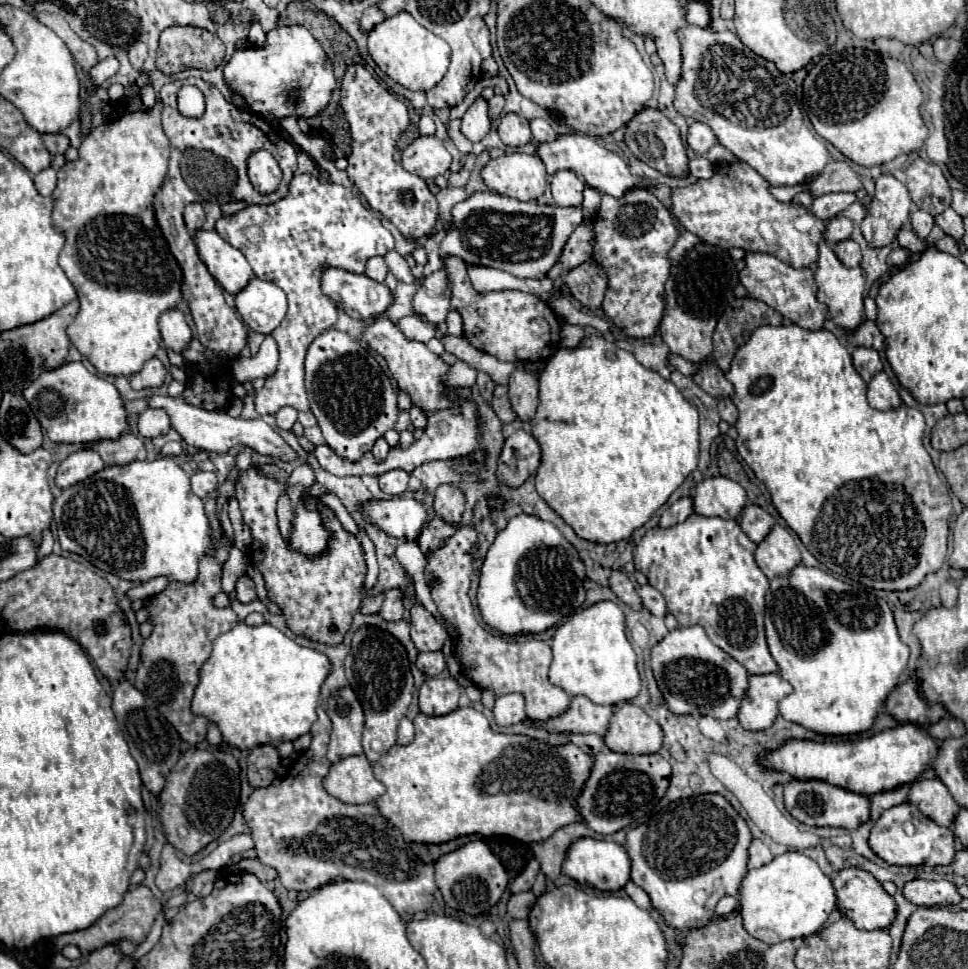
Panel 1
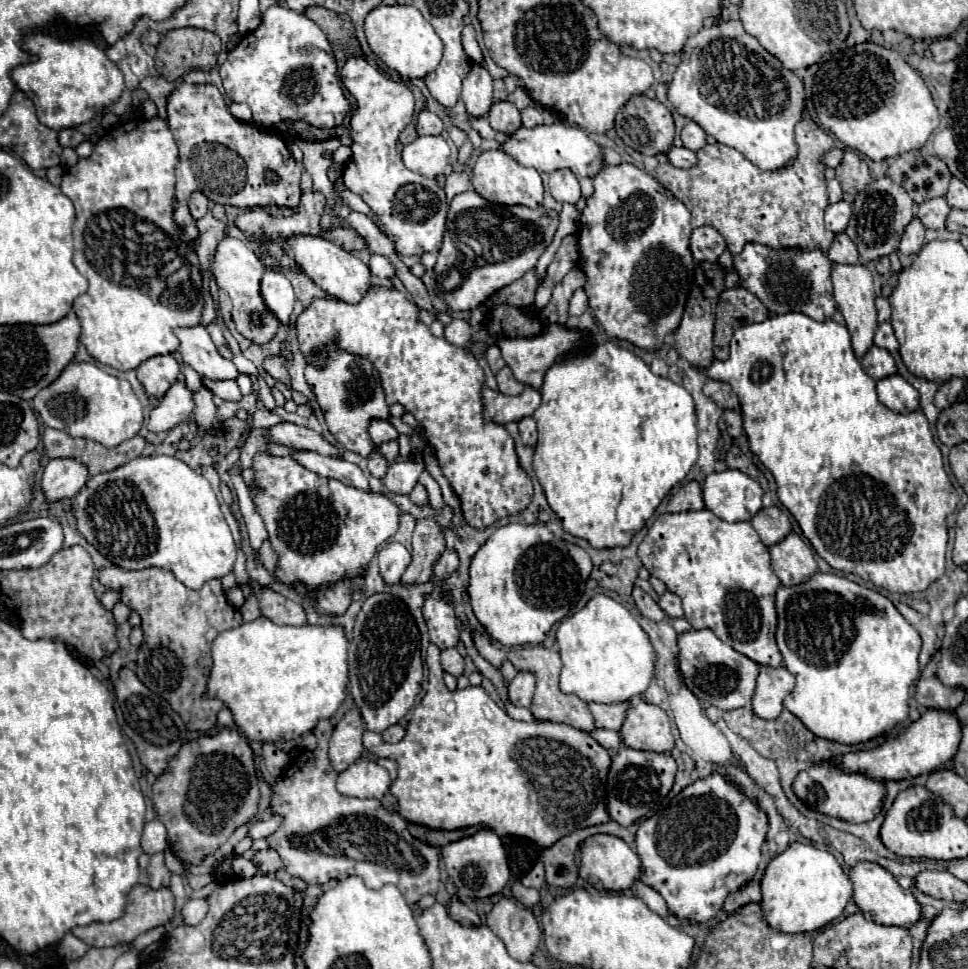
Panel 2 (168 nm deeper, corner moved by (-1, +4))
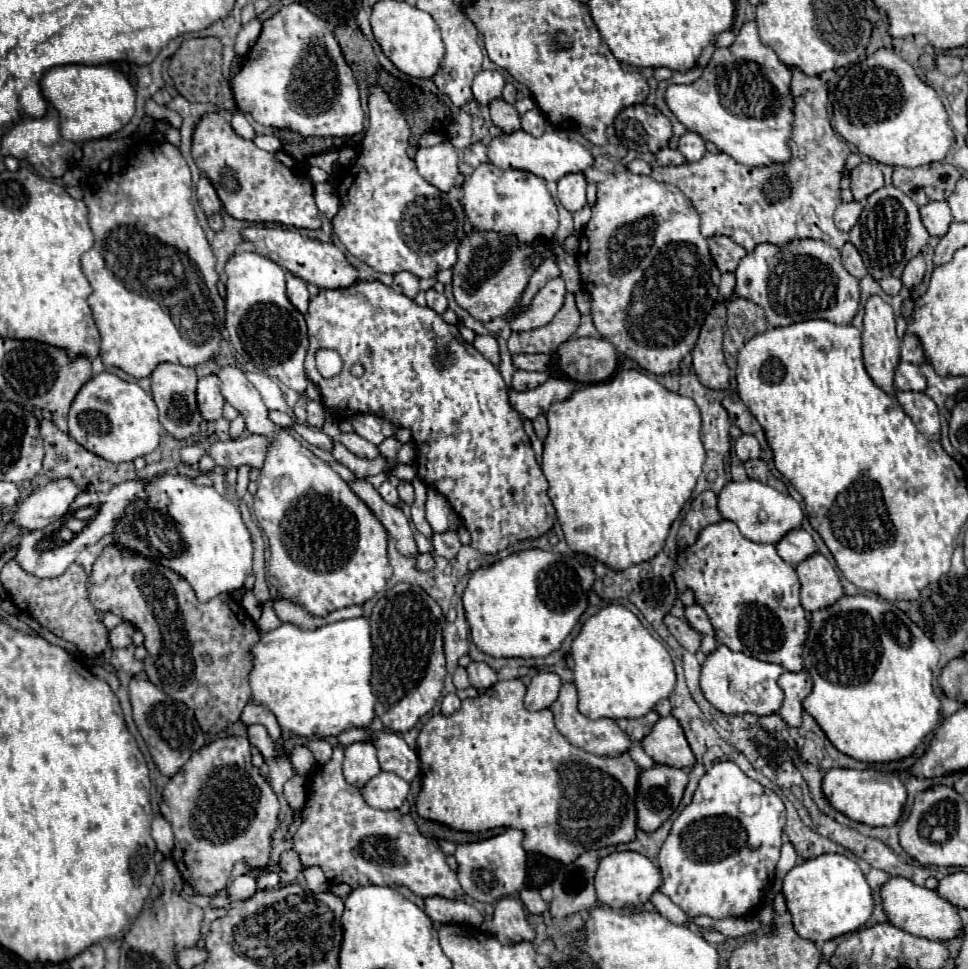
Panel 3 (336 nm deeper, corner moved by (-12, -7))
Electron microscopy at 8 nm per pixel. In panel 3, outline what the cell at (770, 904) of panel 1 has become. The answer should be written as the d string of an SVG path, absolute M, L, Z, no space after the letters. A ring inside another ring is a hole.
M823 854L791 868L783 878L781 892L793 916L797 934L815 944L823 944L831 938L863 928L873 912L873 892L863 872L857 862L843 854Z

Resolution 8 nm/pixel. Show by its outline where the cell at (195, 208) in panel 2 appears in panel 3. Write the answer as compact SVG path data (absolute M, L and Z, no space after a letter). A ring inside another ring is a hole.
M201 174L199 182L197 182L197 198L199 198L199 204L201 204L201 208L203 208L203 212L207 216L219 212L221 200L219 200L219 196L217 196L211 180L205 174Z

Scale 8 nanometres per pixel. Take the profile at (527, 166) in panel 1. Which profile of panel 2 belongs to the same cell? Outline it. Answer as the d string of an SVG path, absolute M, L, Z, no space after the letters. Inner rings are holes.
M492 149L492 151L484 151L470 175L470 181L474 185L474 189L484 195L484 199L492 201L492 203L504 203L504 205L526 205L526 207L540 207L542 203L542 195L544 195L544 187L542 187L542 179L540 173L532 167L524 167L518 161L514 161L506 151L502 149Z

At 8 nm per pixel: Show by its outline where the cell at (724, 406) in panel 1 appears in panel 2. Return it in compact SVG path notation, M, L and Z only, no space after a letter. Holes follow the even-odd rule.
M726 409L724 411L724 421L728 425L728 433L732 437L738 437L742 433L742 415L740 411L734 411L734 409Z

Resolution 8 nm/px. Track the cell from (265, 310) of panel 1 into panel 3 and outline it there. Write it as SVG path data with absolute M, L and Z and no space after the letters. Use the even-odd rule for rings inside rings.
M289 276L287 278L287 296L291 298L291 304L299 310L299 312L307 312L307 304L309 304L309 292L307 292L307 284L297 278L297 276Z

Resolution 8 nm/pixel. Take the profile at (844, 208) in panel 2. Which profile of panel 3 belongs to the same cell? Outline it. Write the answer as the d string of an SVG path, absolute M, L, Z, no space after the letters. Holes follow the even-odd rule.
M857 200L843 202L843 204L835 210L835 226L837 226L839 230L843 230L843 232L849 232L849 230L855 226L859 214L861 214L861 202L857 202Z

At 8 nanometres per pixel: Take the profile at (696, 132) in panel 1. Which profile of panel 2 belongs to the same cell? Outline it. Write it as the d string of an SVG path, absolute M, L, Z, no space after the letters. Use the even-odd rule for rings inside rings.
M694 121L686 123L686 127L682 129L680 137L684 141L684 147L690 149L690 151L700 151L706 145L706 131Z

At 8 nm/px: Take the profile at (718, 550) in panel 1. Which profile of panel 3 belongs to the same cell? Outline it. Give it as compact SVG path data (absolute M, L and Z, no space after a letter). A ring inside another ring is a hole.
M733 522L711 524L699 534L697 542L691 548L677 554L675 584L679 586L679 592L683 592L685 588L691 588L695 592L695 602L705 608L707 616L713 622L715 638L719 638L721 644L735 652L781 664L789 672L803 670L801 652L809 634L809 618L799 600L801 584L795 568L781 560L773 544L755 544L747 540Z

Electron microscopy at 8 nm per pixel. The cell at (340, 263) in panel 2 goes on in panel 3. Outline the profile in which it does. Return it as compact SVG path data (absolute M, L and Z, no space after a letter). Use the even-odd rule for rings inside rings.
M243 228L241 236L245 242L251 242L255 246L255 252L261 256L271 258L291 274L303 278L309 284L315 284L317 288L347 288L357 280L357 270L347 262L345 254L333 244L333 242L321 242L311 240L309 236L303 236L295 230L287 228Z

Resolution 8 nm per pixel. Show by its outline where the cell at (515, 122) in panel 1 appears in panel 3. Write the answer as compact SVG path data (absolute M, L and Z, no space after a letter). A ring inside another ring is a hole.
M503 98L491 100L489 102L489 110L491 110L493 124L501 132L511 132L511 130L519 130L521 128L521 118L519 118L515 106L509 104L509 102L505 102Z

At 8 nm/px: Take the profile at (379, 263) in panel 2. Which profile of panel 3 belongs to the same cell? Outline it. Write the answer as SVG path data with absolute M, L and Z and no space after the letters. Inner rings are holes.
M399 272L393 276L393 286L397 294L405 294L407 298L415 298L419 294L419 278L407 272Z

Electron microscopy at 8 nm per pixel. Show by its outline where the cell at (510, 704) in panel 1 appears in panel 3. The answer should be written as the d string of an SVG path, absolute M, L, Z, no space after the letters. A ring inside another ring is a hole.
M539 672L537 676L533 676L531 684L527 686L527 694L525 694L525 706L527 710L543 710L547 706L551 706L561 690L561 678L555 672Z

